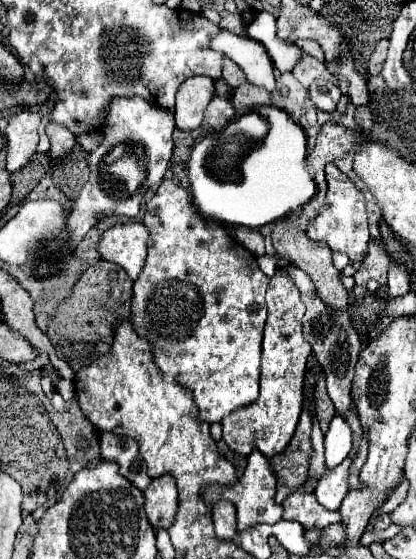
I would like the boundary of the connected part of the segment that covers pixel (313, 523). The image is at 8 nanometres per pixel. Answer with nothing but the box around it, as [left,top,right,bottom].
[283,487,341,529]

